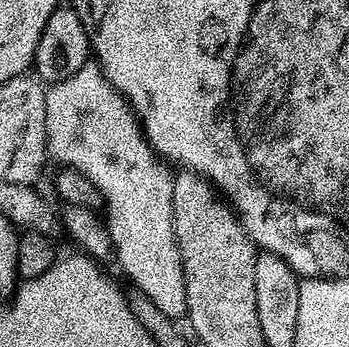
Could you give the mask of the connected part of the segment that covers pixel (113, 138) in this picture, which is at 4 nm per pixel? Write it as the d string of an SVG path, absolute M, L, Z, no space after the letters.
M95 62L86 63L76 74L52 83L44 102L46 149L67 168L82 174L99 191L109 205L107 225L117 250L116 265L125 269L132 285L142 290L147 300L153 301L167 317L177 320L185 314L187 292L185 270L181 266L181 253L177 250L177 237L173 235L173 180L170 167L159 157L145 137L142 123L132 106L108 81L101 67Z

